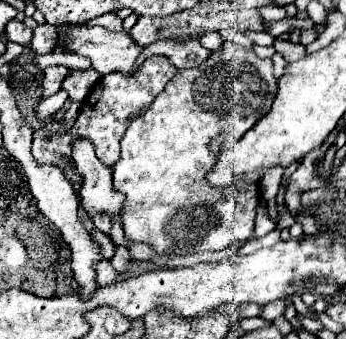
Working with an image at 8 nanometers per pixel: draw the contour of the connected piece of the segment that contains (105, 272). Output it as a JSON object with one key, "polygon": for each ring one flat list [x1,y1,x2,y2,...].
{"polygon":[[95,266,95,272,97,272,99,286,107,286,117,280,117,270,113,266]]}

